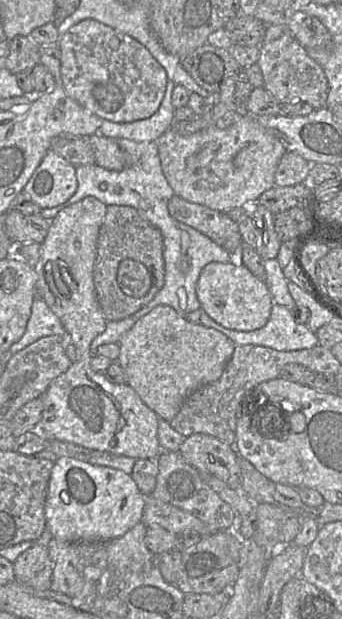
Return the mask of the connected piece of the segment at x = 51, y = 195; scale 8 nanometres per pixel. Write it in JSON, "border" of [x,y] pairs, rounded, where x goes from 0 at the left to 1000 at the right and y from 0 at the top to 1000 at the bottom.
{"border":[[[143,241],[70,300],[67,310],[120,338],[199,325],[222,310],[222,270]]]}

